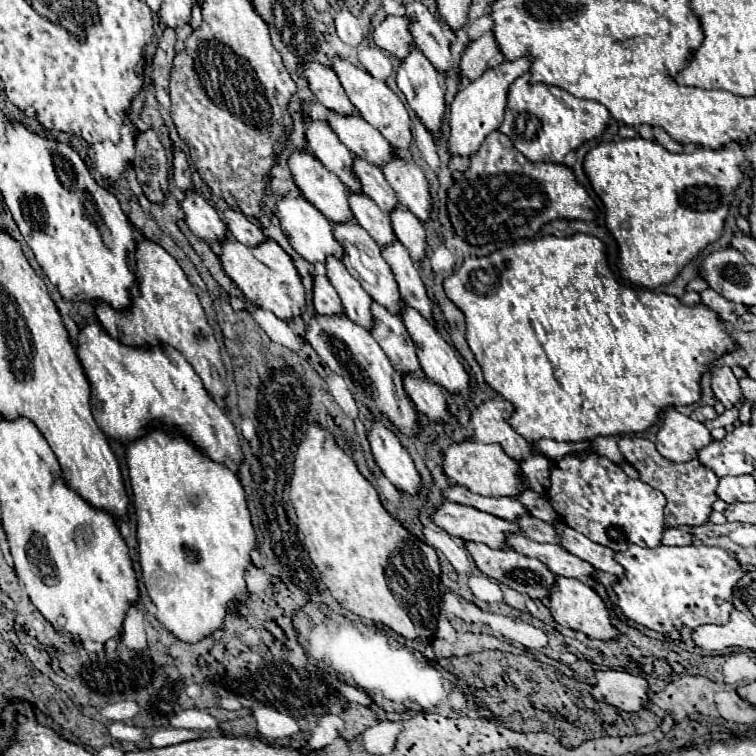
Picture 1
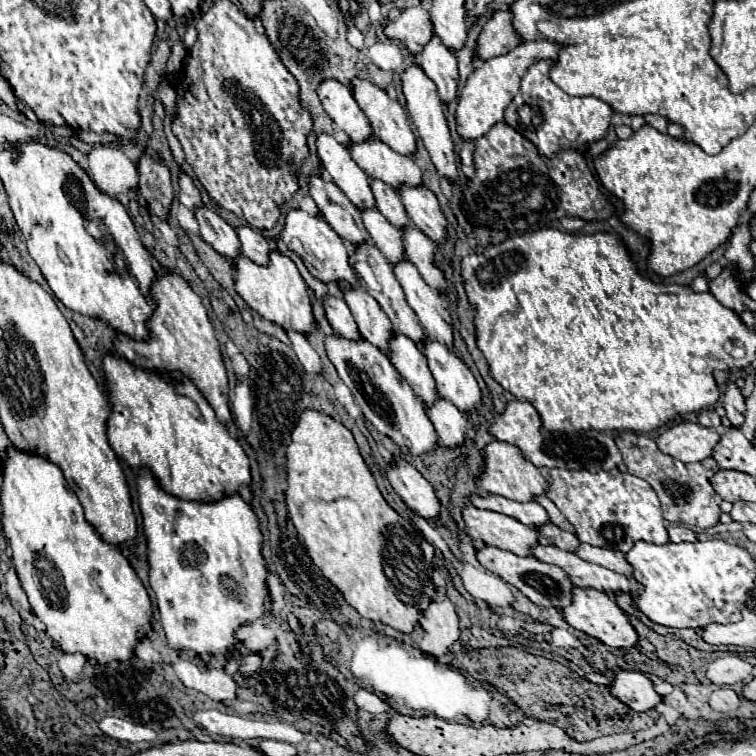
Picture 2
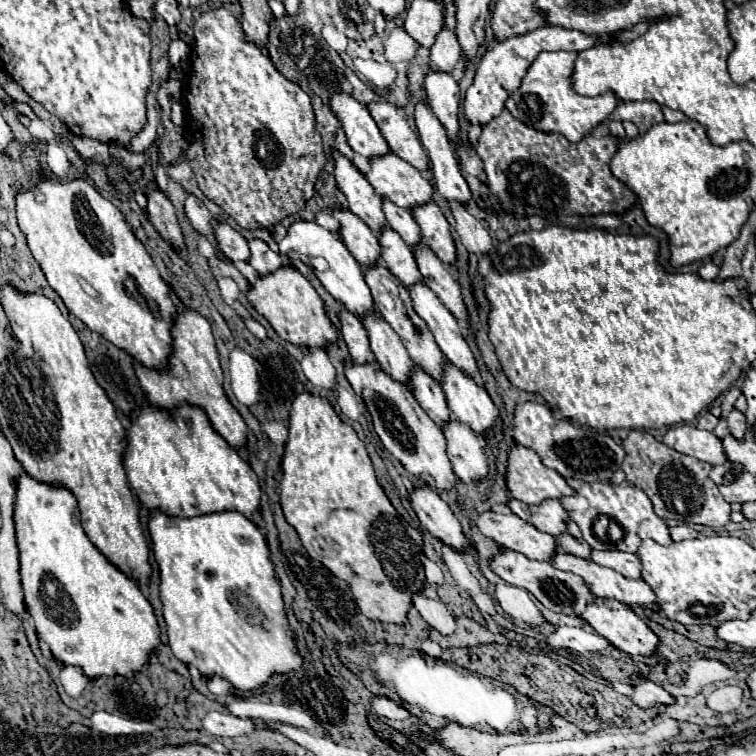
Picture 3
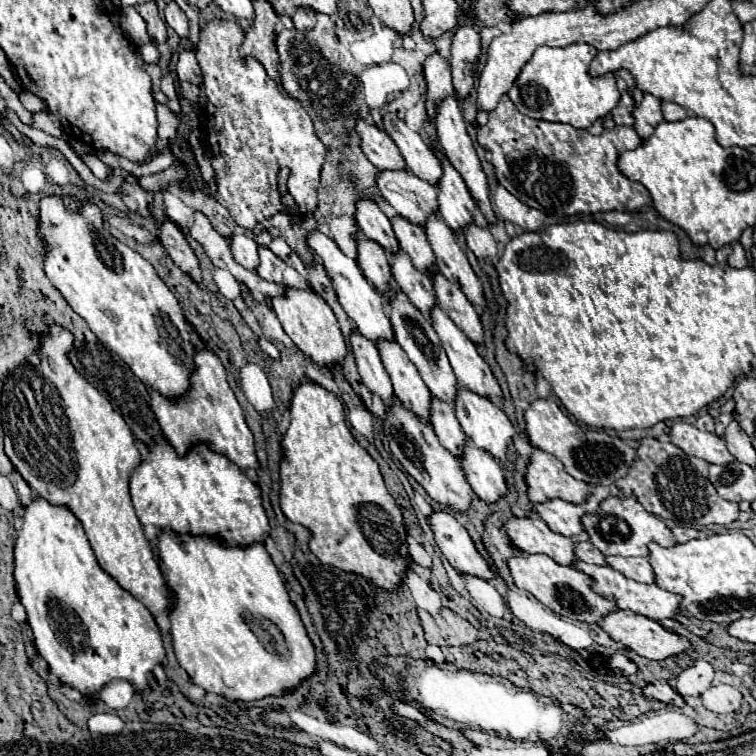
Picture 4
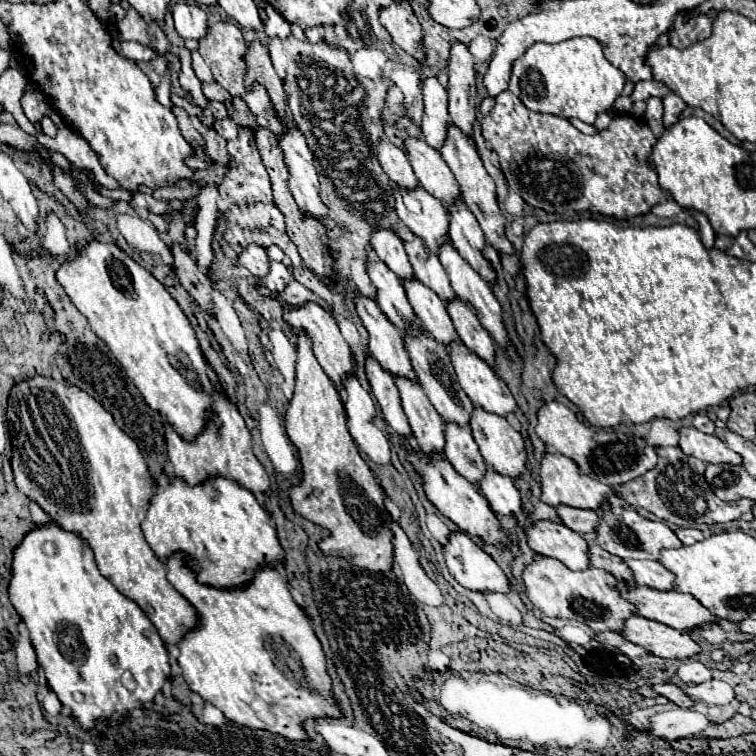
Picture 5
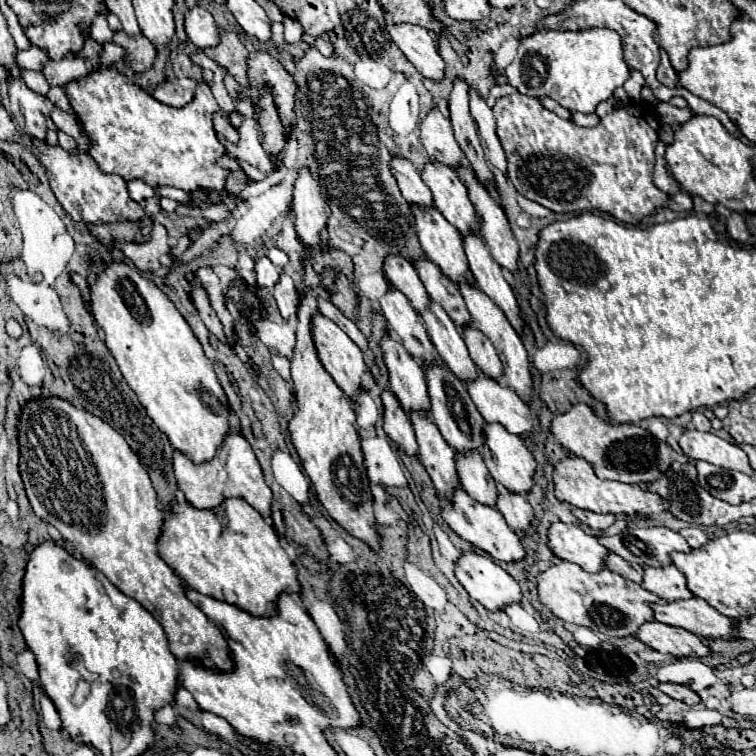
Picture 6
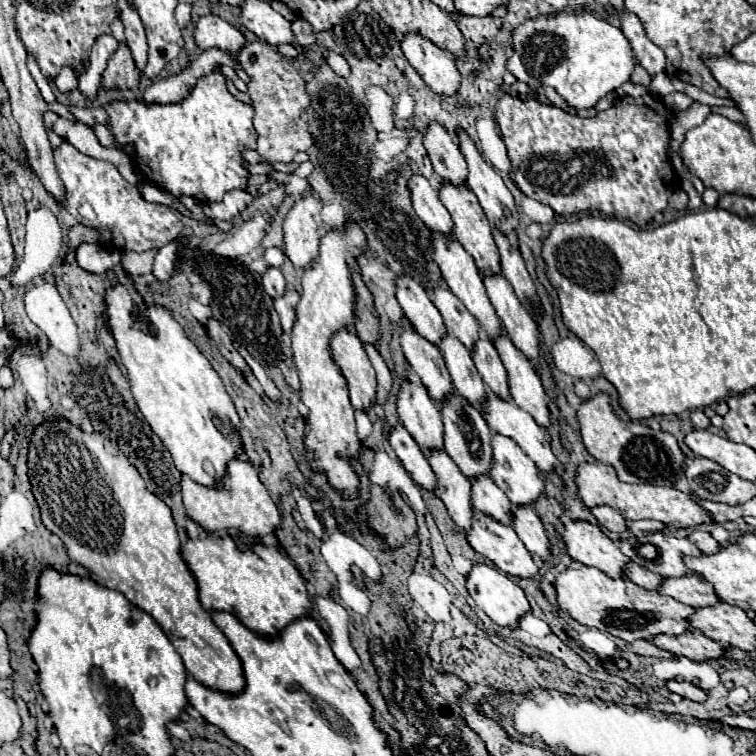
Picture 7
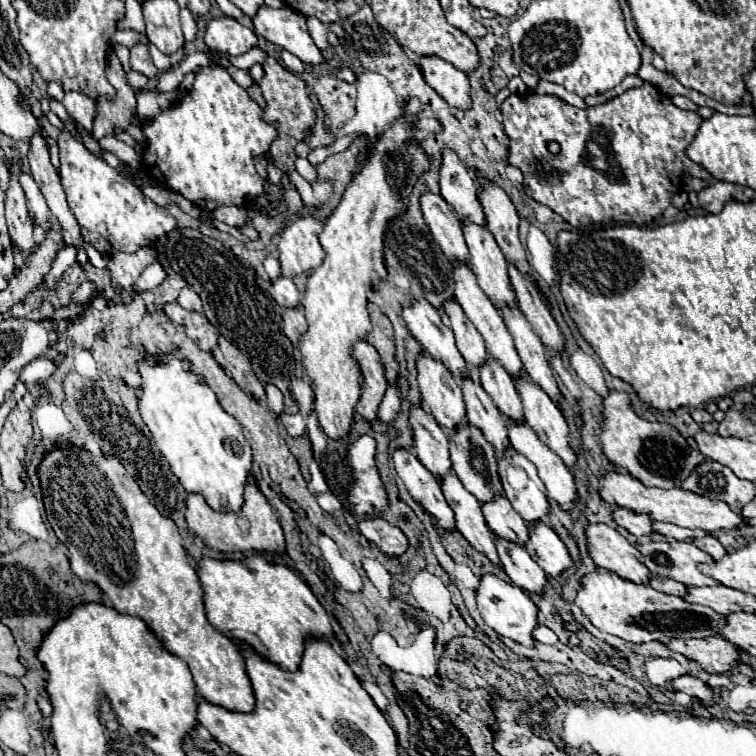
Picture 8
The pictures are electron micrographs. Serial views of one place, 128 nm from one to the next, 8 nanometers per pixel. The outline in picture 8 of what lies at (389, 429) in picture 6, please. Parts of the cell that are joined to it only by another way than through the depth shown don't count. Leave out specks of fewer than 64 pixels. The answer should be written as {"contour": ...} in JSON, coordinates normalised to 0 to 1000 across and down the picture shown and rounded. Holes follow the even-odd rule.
{"contour":[[[526,593],[519,606],[521,606],[524,624],[532,632],[540,651],[545,653],[545,659],[566,680],[571,680],[585,698],[590,698],[590,701],[601,698],[601,683],[598,683],[598,675],[595,675],[587,653],[582,651],[582,638],[550,606],[550,601],[540,593]]]}

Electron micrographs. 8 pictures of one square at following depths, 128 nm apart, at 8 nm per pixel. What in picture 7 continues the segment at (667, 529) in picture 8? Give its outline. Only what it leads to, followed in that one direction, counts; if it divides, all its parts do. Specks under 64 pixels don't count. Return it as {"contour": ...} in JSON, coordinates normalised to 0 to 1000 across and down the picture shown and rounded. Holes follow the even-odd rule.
{"contour":[[[828,688],[831,698],[836,704],[868,704],[868,701],[878,701],[876,690],[868,688]]]}

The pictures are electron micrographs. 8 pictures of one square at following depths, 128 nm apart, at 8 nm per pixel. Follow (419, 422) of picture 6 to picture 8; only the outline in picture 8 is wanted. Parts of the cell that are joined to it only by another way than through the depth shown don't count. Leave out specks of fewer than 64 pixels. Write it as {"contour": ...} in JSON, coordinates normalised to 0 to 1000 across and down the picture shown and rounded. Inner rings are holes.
{"contour":[[[595,622],[585,635],[582,635],[587,659],[593,661],[595,672],[601,675],[601,685],[603,685],[603,698],[611,704],[611,709],[632,728],[640,730],[653,746],[659,743],[656,735],[656,722],[651,714],[651,704],[635,677],[635,664],[630,661],[630,656],[624,656],[614,640],[608,638],[608,632],[603,630],[601,622]]]}

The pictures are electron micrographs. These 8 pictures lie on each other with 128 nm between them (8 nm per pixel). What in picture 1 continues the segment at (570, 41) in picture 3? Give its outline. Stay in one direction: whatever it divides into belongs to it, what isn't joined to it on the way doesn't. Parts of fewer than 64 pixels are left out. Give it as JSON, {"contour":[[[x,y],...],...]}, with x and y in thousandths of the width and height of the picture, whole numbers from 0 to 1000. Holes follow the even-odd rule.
{"contour":[[[680,79],[677,85],[664,82],[656,90],[648,90],[640,95],[632,106],[614,111],[606,124],[601,127],[595,138],[595,183],[593,183],[593,201],[595,206],[614,206],[622,209],[632,201],[640,183],[659,172],[667,156],[669,146],[669,124],[675,108],[680,108],[685,101],[693,101],[698,95],[698,79]]]}

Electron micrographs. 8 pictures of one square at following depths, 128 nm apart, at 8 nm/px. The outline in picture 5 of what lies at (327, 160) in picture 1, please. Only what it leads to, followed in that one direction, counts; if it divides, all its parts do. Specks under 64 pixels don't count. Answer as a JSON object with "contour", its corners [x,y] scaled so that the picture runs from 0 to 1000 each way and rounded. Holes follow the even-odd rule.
{"contour":[[[492,299],[492,317],[489,325],[497,331],[500,341],[532,370],[545,368],[545,352],[534,333],[532,317],[513,302]]]}

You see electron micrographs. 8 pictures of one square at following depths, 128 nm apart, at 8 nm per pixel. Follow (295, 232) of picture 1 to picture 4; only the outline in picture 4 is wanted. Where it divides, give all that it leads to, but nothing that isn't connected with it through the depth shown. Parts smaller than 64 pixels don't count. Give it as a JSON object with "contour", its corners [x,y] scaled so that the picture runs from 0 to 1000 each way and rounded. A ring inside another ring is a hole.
{"contour":[[[413,304],[405,315],[407,325],[413,328],[415,339],[421,341],[421,347],[429,352],[434,368],[439,370],[439,378],[442,378],[442,386],[447,392],[447,399],[452,402],[455,413],[460,415],[460,421],[471,429],[474,439],[481,442],[487,450],[497,452],[500,447],[511,447],[511,450],[519,450],[519,429],[513,423],[513,415],[508,410],[508,397],[505,397],[505,389],[481,368],[476,352],[471,349],[471,344],[463,344],[447,325],[439,315],[434,315],[431,310],[421,307],[421,304]],[[362,315],[362,317],[357,320],[357,325],[354,325],[354,328],[357,328],[368,341],[373,341],[373,344],[376,344],[378,339],[384,339],[384,336],[386,336],[386,328],[384,328],[373,315]]]}

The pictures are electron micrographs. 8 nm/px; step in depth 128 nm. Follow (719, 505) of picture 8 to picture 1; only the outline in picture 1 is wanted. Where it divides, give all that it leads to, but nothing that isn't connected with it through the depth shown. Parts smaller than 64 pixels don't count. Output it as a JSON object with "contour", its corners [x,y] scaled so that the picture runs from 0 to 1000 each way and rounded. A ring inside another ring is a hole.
{"contour":[[[614,582],[595,587],[585,598],[585,619],[598,640],[616,643],[627,653],[638,656],[683,656],[693,648],[688,638],[685,611],[667,601],[659,587],[638,587],[630,582]]]}

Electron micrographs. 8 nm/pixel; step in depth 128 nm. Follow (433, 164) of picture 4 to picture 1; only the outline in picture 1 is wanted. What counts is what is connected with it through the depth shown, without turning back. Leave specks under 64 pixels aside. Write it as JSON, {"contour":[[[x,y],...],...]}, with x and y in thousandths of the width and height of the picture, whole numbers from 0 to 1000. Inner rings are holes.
{"contour":[[[444,74],[439,77],[439,93],[444,95],[444,101],[450,103],[450,111],[452,116],[458,119],[463,135],[468,138],[468,143],[476,148],[476,153],[492,164],[495,169],[503,172],[503,177],[521,193],[521,196],[529,196],[529,198],[537,198],[545,188],[545,180],[542,180],[542,153],[540,153],[540,146],[537,140],[532,138],[532,132],[513,116],[511,108],[505,106],[497,106],[495,101],[489,101],[484,93],[468,87],[466,82]]]}

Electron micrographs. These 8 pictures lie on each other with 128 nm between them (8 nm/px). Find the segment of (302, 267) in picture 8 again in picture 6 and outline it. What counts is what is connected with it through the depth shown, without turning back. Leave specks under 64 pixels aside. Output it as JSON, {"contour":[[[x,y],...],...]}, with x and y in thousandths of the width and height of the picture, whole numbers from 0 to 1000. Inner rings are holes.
{"contour":[[[399,220],[389,243],[389,302],[402,325],[421,325],[423,310],[431,302],[437,272],[423,257],[423,243],[413,235],[410,225]]]}

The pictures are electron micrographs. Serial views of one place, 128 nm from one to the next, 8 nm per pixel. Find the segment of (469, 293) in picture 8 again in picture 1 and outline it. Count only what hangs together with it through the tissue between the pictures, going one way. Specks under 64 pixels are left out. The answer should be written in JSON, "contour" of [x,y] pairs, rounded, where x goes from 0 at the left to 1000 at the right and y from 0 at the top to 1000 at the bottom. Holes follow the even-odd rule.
{"contour":[[[434,146],[431,161],[444,175],[450,188],[458,196],[463,196],[466,204],[481,206],[481,212],[497,220],[505,220],[516,212],[516,188],[495,167],[489,167],[474,148],[447,151],[442,146]]]}

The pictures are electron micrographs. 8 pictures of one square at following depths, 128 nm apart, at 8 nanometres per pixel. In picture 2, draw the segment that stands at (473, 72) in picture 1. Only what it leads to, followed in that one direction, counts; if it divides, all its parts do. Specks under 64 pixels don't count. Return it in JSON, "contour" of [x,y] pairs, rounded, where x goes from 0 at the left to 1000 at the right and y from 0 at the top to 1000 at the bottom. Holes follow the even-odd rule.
{"contour":[[[661,13],[648,21],[640,40],[635,42],[627,74],[632,79],[648,79],[653,74],[677,69],[685,58],[688,58],[688,48],[683,48],[683,42],[677,42],[675,16]]]}

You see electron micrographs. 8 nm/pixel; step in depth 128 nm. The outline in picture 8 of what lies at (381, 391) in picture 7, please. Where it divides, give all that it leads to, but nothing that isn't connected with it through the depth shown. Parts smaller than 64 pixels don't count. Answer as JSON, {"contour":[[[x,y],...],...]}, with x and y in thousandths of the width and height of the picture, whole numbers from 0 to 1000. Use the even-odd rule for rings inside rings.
{"contour":[[[513,508],[513,516],[508,521],[508,529],[503,532],[503,542],[500,542],[500,553],[505,558],[519,558],[524,553],[529,542],[529,519],[524,511]]]}

